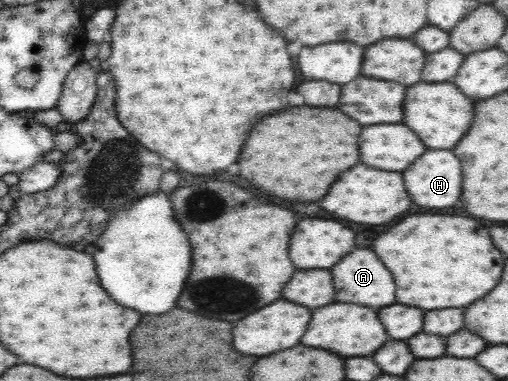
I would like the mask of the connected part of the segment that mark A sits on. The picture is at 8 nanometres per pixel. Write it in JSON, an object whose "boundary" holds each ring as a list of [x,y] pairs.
{"boundary":[[[354,250],[348,256],[344,256],[338,264],[330,268],[332,282],[336,288],[336,302],[350,302],[350,304],[362,304],[368,308],[384,308],[388,304],[394,304],[394,280],[388,268],[378,260],[378,256],[372,250]]]}

